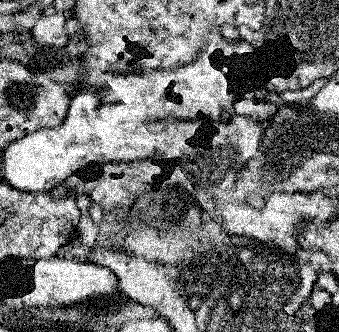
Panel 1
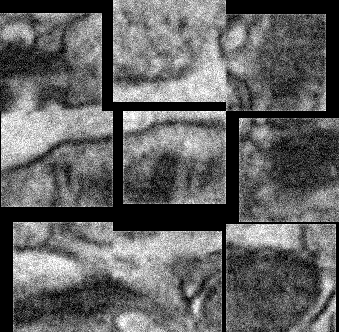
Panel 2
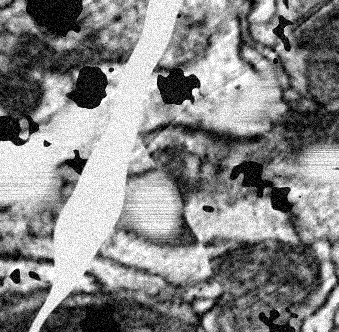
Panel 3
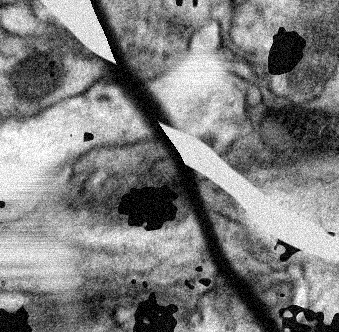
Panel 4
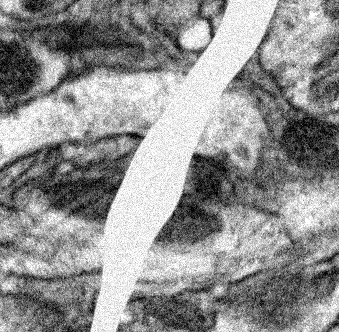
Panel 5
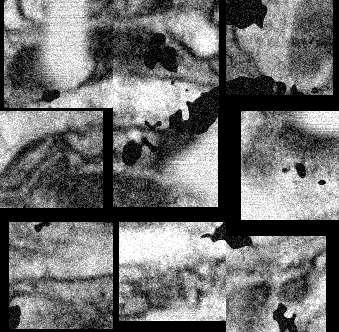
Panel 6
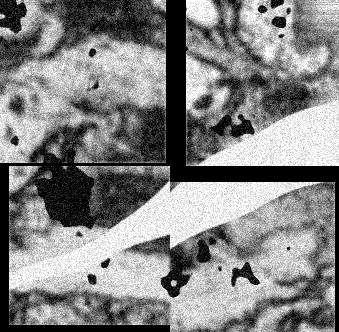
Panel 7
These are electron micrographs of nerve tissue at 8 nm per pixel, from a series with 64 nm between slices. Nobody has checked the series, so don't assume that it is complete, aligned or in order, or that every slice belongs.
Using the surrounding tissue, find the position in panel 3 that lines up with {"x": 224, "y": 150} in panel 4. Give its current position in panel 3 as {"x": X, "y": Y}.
{"x": 240, "y": 142}

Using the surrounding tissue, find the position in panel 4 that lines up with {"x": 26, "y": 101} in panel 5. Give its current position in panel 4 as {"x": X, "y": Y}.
{"x": 51, "y": 103}

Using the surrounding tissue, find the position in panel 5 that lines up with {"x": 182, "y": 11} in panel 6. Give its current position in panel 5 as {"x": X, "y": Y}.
{"x": 166, "y": 2}

